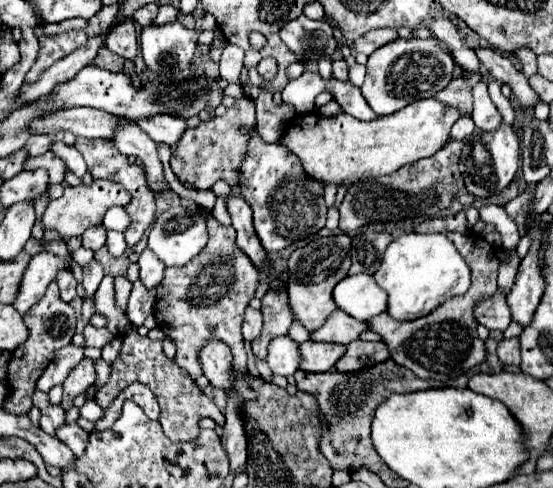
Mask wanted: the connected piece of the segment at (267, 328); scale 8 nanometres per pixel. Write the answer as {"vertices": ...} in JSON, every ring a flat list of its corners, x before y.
{"vertices":[[285,282,281,288,269,288,261,302,263,302,263,306,261,306,263,330,251,342,251,348,253,348,255,356,265,358,267,344,277,336,285,336,291,322,293,322,293,314,291,314,291,308,287,304,287,296,285,296]]}

